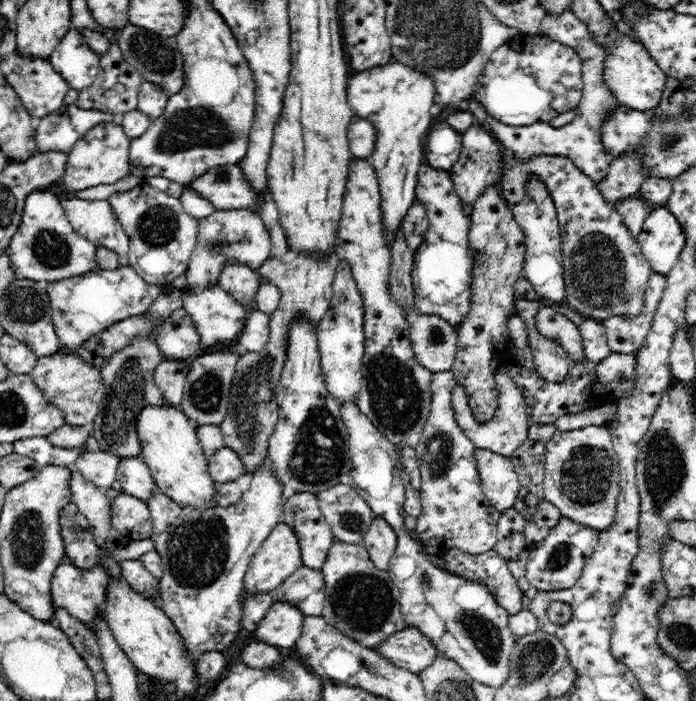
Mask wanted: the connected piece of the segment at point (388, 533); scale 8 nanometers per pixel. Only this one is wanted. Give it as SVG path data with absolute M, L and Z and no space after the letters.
M375 516L364 535L362 544L367 548L369 557L378 570L387 570L396 543L397 536L393 528L383 518Z

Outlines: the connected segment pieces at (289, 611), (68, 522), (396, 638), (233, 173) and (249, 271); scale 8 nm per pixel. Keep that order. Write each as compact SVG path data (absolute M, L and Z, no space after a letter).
M276 600L254 631L254 638L273 647L300 645L304 614L292 603Z
M70 502L60 511L65 560L76 568L90 570L99 564L100 547L92 536L90 521Z
M406 627L382 640L376 648L398 668L417 675L431 666L441 656L436 645L416 627Z
M222 165L185 186L206 198L217 211L252 209L257 204L255 189L251 188L240 165Z
M228 261L223 266L217 283L246 306L254 302L256 291L263 282L256 270L238 261Z

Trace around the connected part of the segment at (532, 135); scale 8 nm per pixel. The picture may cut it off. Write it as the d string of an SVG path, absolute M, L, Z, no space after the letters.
M570 9L562 14L546 15L541 22L539 33L546 39L550 39L573 48L582 59L583 89L581 93L580 107L576 109L574 120L560 128L550 126L548 122L540 121L532 124L510 126L502 124L496 119L489 122L490 128L497 140L502 144L505 153L513 154L518 160L528 160L534 156L564 156L570 159L576 168L579 168L592 181L600 183L608 175L609 166L614 156L606 151L602 143L602 124L606 116L620 106L614 93L608 89L604 79L604 60L606 49L596 43L594 35L586 27L584 21L578 19Z

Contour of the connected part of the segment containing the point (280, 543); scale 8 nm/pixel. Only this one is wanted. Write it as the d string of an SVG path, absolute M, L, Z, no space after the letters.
M278 523L270 534L261 542L260 548L252 557L248 570L244 575L243 589L241 599L262 592L273 592L283 580L286 580L290 574L294 574L302 566L300 545L295 535L294 529L286 523Z

